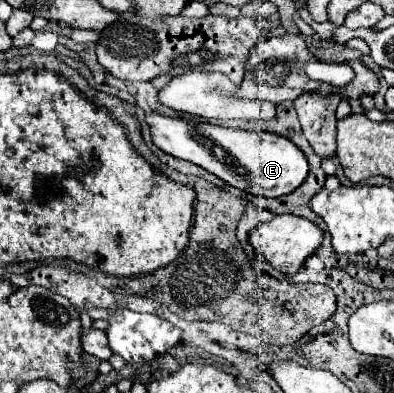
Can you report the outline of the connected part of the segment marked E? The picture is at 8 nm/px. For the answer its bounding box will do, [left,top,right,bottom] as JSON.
[144,109,308,197]

